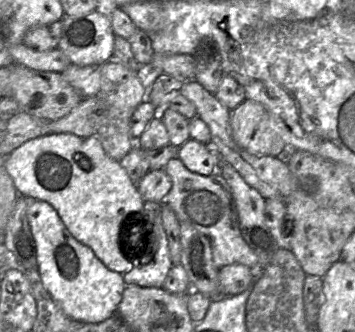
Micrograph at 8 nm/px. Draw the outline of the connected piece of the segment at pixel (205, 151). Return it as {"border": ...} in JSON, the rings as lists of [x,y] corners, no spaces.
{"border":[[[189,139],[177,150],[177,157],[189,171],[202,176],[214,174],[221,163],[211,146],[193,139]]]}

